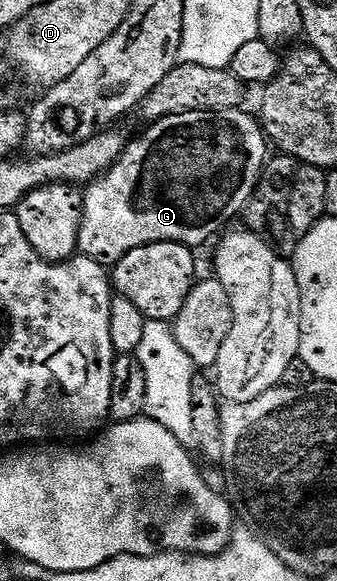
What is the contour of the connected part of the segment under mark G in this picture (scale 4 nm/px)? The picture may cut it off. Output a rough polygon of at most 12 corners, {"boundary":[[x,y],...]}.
{"boundary":[[239,109],[171,112],[86,186],[78,252],[198,247],[269,160]]}

